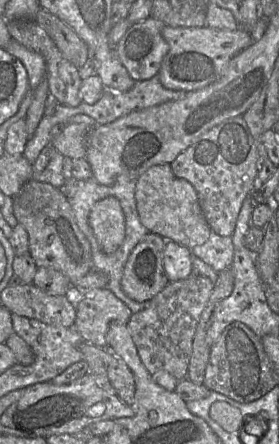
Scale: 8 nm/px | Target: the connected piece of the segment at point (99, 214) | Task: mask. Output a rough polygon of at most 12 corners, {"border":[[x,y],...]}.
{"border":[[119,200],[97,201],[89,225],[104,253],[125,238]]}

